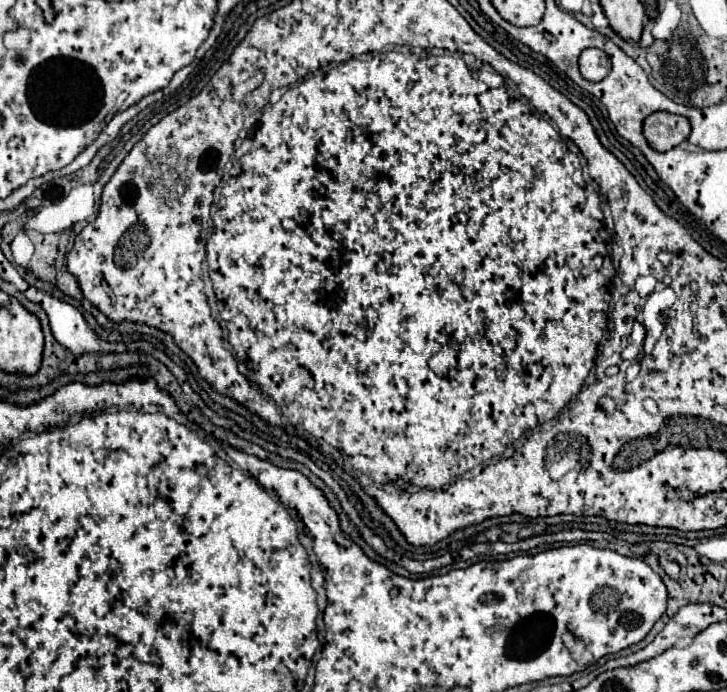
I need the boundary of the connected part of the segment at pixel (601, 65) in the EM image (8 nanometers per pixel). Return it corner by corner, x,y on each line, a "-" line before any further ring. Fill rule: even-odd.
586,48
578,60
580,64
580,72
586,80
590,82
600,82
602,78
608,76
612,62
608,58
608,54
600,48

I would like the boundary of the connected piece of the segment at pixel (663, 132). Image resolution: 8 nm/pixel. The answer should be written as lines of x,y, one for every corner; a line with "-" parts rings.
654,112
644,122
644,136
654,150
666,152
690,136
690,122
680,114

